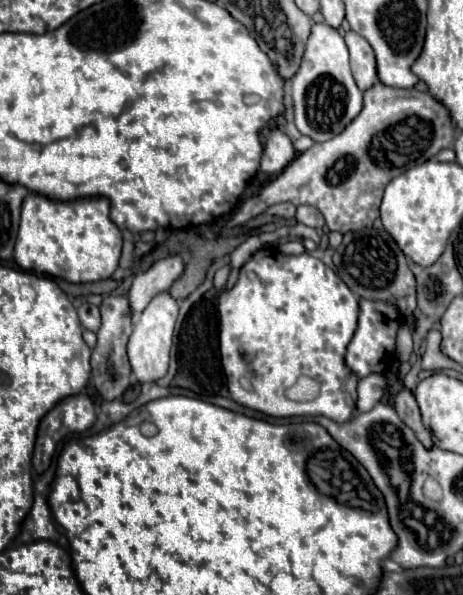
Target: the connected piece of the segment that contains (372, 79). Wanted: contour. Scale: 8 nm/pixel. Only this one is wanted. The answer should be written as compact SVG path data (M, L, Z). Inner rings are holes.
M346 31L344 39L346 39L348 51L350 51L350 67L352 67L354 81L360 91L366 91L368 87L372 87L378 81L374 51L372 51L370 43L354 31Z

